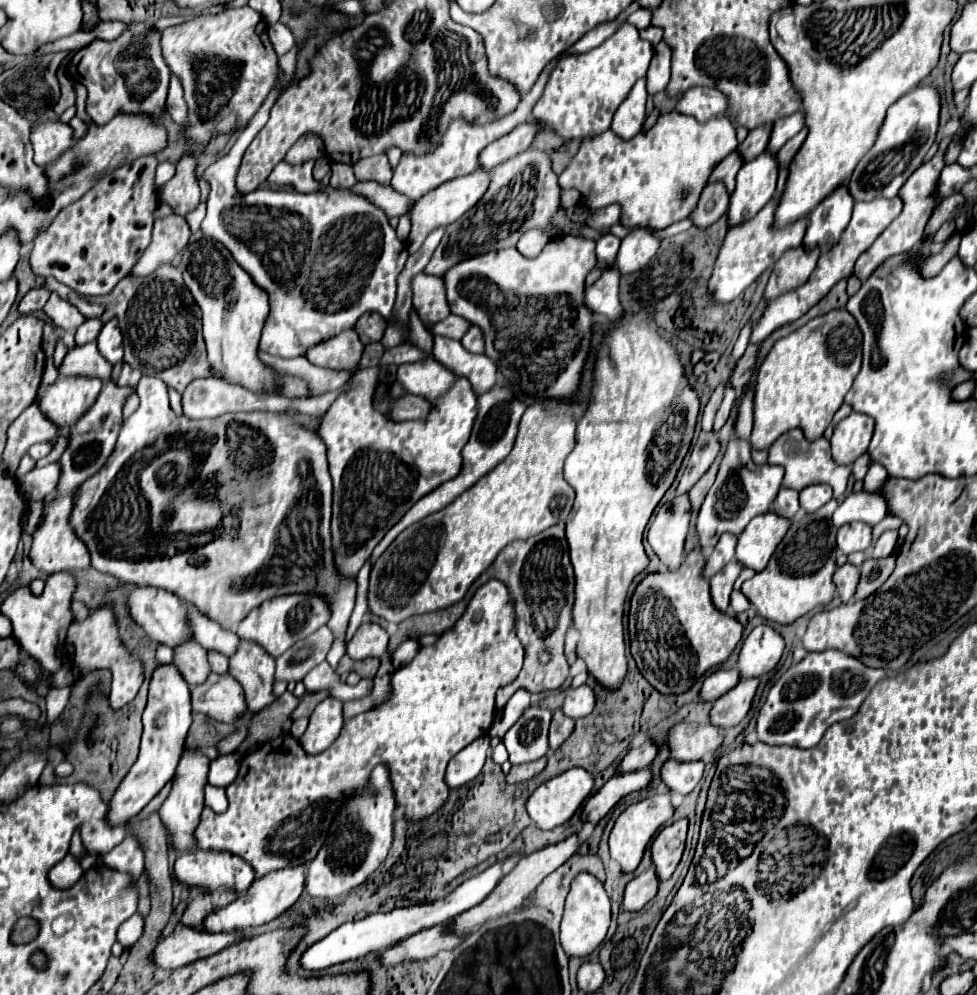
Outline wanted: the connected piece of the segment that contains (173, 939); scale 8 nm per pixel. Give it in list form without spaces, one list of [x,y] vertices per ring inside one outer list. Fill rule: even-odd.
[[[178,923],[176,931],[154,947],[148,961],[160,969],[174,971],[188,963],[194,963],[198,959],[218,953],[220,949],[232,945],[236,937],[238,937],[236,933],[234,935],[214,935],[214,933],[198,931],[198,929],[186,929],[184,925]]]

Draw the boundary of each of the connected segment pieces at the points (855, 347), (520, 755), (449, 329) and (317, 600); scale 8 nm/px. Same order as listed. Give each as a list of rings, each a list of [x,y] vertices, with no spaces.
[[[844,307],[814,317],[800,329],[778,339],[758,369],[758,381],[754,393],[754,431],[750,437],[752,447],[768,449],[784,431],[790,431],[794,427],[802,427],[804,435],[810,441],[822,437],[824,429],[832,423],[834,413],[844,403],[844,395],[852,387],[860,371],[860,363],[862,363],[862,331],[854,315],[850,315]]]
[[[530,705],[520,715],[520,719],[506,731],[502,743],[508,749],[512,765],[530,763],[550,751],[548,747],[550,719],[552,719],[550,709]]]
[[[448,315],[446,319],[434,323],[430,327],[432,335],[444,335],[444,337],[450,337],[450,339],[462,339],[462,335],[466,333],[466,329],[470,327],[470,323],[458,315]]]
[[[296,593],[296,595],[278,595],[268,601],[264,601],[258,609],[250,611],[242,623],[238,625],[238,637],[256,641],[262,645],[272,657],[282,655],[286,649],[290,649],[298,639],[308,637],[314,633],[318,627],[326,625],[330,619],[330,603],[322,595],[318,597],[316,593]]]

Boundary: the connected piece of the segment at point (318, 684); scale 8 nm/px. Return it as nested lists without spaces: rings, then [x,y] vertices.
[[[322,661],[318,667],[314,667],[302,683],[306,685],[308,691],[326,691],[328,697],[334,697],[338,701],[350,701],[350,699],[360,699],[370,693],[373,687],[373,679],[362,679],[358,685],[350,687],[342,683],[340,675],[332,671],[328,661]]]

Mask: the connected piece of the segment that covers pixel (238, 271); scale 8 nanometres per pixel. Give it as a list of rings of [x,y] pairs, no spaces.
[[[202,237],[190,243],[182,255],[182,265],[184,283],[202,309],[204,341],[212,373],[256,395],[278,397],[280,373],[274,367],[262,363],[258,357],[260,331],[270,313],[268,293],[252,281],[252,277],[234,261],[222,243],[210,237]]]

